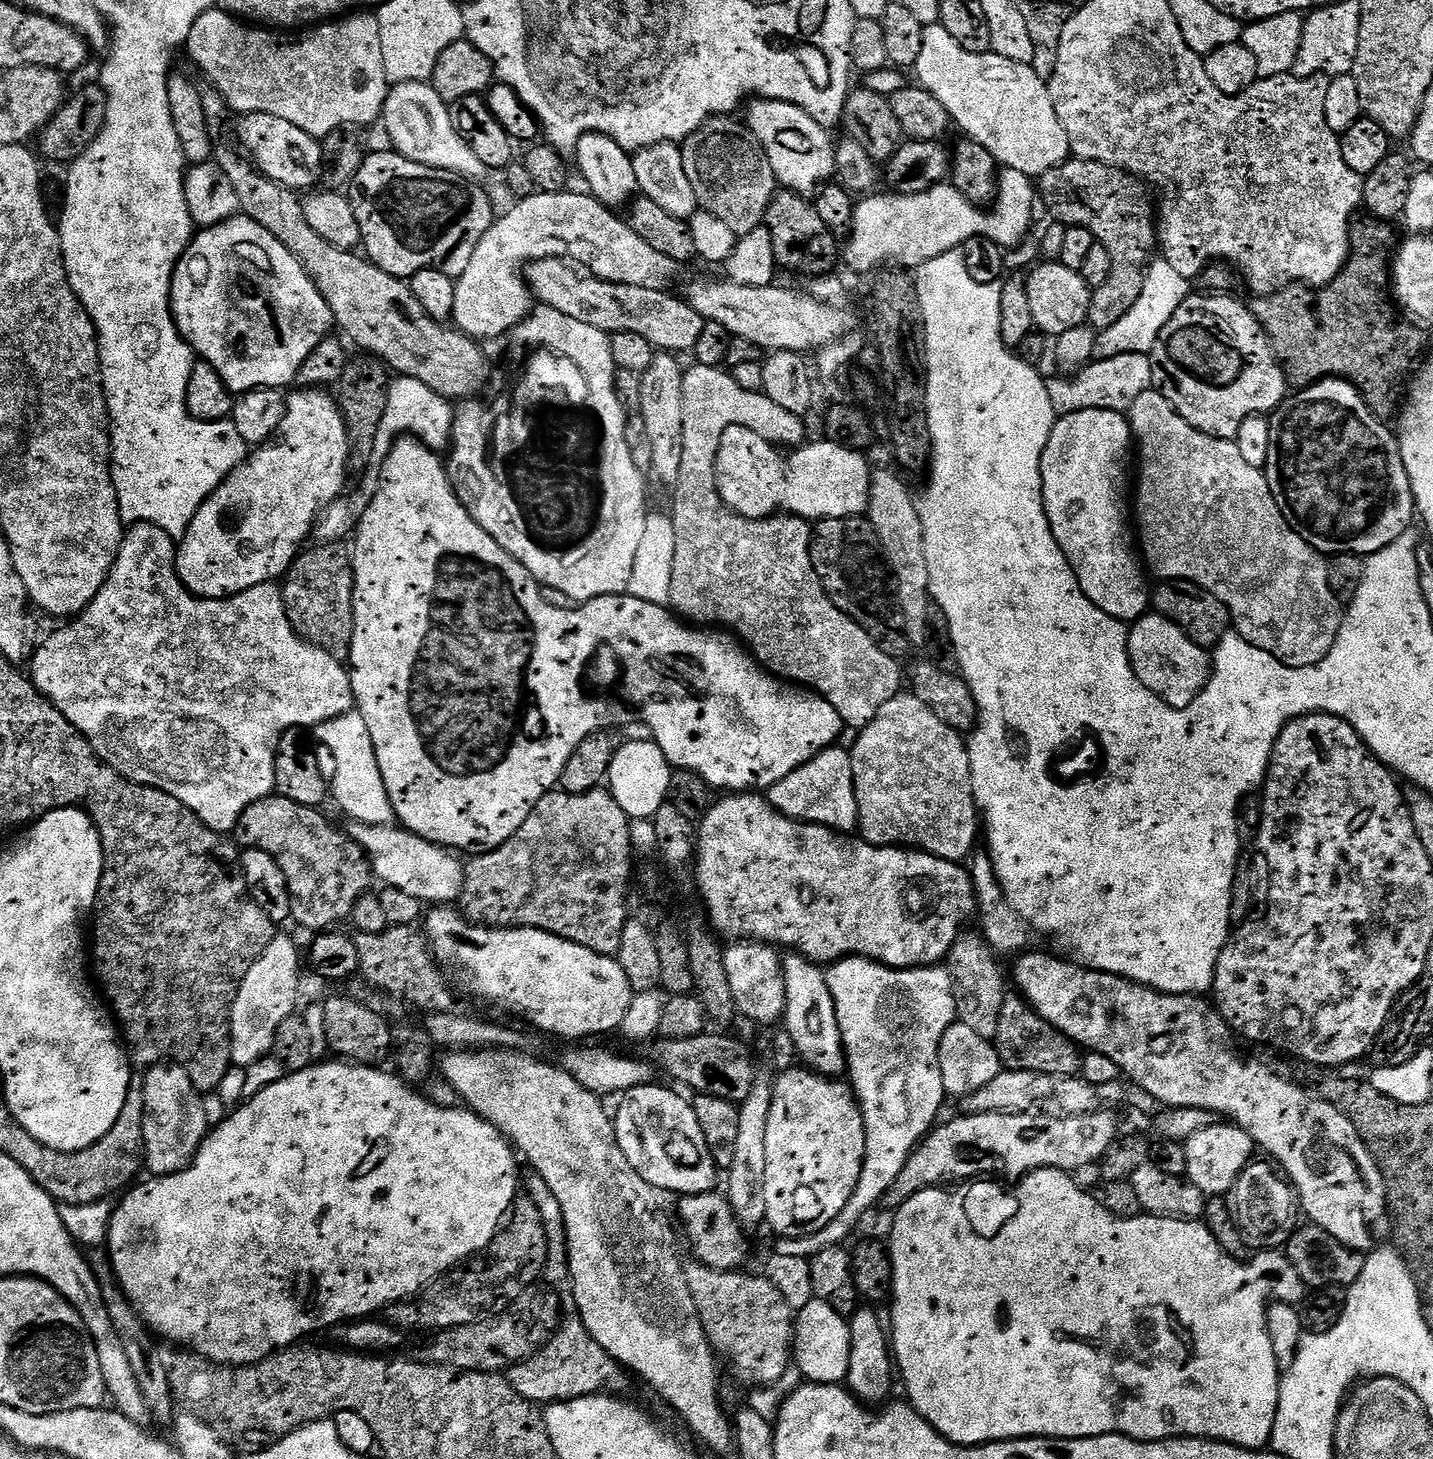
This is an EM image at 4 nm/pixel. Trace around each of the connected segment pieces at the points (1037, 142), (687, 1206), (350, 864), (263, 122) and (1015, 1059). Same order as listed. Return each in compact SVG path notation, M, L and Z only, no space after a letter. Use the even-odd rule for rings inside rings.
M939 23L929 24L924 29L922 55L918 57L914 75L920 79L917 80L919 87L934 94L934 98L946 106L953 125L957 129L960 127L967 139L986 146L986 150L994 154L996 163L1004 168L1039 178L1046 174L1046 170L1057 168L1069 159L1072 150L1070 138L1066 138L1066 130L1062 130L1062 122L1058 122L1047 83L1030 64L1010 62L1010 58L1002 58L993 51L974 54L958 46Z
M713 1190L680 1196L680 1220L684 1223L684 1232L688 1235L688 1244L692 1247L695 1263L704 1264L719 1272L730 1272L741 1267L740 1264L748 1256L748 1240L746 1229L734 1214L727 1195Z
M273 794L254 802L254 806L246 806L234 829L235 843L241 849L266 850L266 854L270 854L270 858L274 858L274 862L282 866L282 874L286 874L286 882L292 895L292 920L309 928L312 934L335 929L339 920L347 921L358 898L365 896L371 889L368 887L374 884L374 873L364 848L358 846L358 842L354 842L343 827L335 828L322 813L320 808L302 806L298 802L290 802L290 798Z
M249 112L241 115L239 120L240 125L236 128L239 147L263 176L293 190L312 190L321 183L321 173L325 169L321 141L317 137L274 114Z
M1019 994L1005 995L1002 1002L1002 1015L998 1017L998 1034L995 1038L996 1052L1000 1055L1001 1065L1009 1072L1026 1070L1038 1074L1054 1074L1055 1076L1079 1076L1080 1061L1082 1059L1081 1049L1066 1034L1062 1034L1046 1018L1036 1013L1035 1008Z

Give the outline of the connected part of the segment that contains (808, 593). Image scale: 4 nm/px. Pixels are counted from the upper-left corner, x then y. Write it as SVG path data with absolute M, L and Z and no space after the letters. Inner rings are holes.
M693 363L691 367L692 369L689 367L687 371L685 371L684 381L682 382L682 467L678 473L678 482L674 486L673 492L676 493L672 496L672 509L670 509L670 515L674 524L675 547L669 605L674 609L677 617L683 618L693 625L719 626L721 629L735 634L747 645L752 655L755 656L756 663L759 664L761 668L771 672L773 676L779 678L781 681L791 682L797 686L803 686L813 692L817 692L822 699L826 702L830 702L830 706L834 706L834 710L838 710L838 714L842 718L842 722L845 726L857 730L865 728L867 724L874 722L874 714L878 714L878 710L882 710L882 706L886 706L886 702L890 702L890 698L894 698L901 691L901 661L897 659L897 657L887 656L886 653L873 642L870 638L870 634L866 634L866 630L862 630L862 626L858 626L846 613L842 610L838 610L838 606L834 606L834 602L826 594L826 590L822 586L822 582L818 578L818 574L812 565L813 525L809 523L809 521L802 519L801 516L793 516L791 514L777 514L768 516L764 520L748 520L744 516L739 516L737 512L730 511L730 509L724 505L722 498L718 494L718 486L716 485L718 446L722 442L722 434L726 434L726 430L730 426L737 424L743 428L755 428L758 435L762 438L766 438L772 444L777 446L789 444L789 449L795 450L805 443L805 421L801 419L801 417L790 414L790 410L782 410L782 406L776 405L775 402L770 402L770 398L765 396L763 392L742 390L742 386L738 386L738 382L734 382L731 371L725 370L723 367L711 368L710 366L702 366L697 363Z

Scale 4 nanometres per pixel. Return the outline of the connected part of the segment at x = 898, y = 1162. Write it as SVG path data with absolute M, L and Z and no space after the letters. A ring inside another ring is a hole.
M850 956L836 961L827 969L830 994L838 1010L838 1030L842 1030L846 1076L862 1110L866 1130L866 1154L862 1162L862 1174L858 1174L858 1186L850 1194L850 1202L842 1206L842 1214L830 1222L818 1234L806 1238L780 1238L775 1242L775 1254L787 1254L789 1258L808 1260L822 1250L845 1243L844 1239L864 1220L864 1215L875 1204L883 1201L886 1190L898 1182L898 1174L906 1162L914 1155L922 1141L937 1123L936 1115L946 1101L942 1086L942 1066L940 1065L940 1043L950 1025L957 1023L956 1003L952 989L952 973L944 966L926 968L887 968L875 960L865 960L862 956Z

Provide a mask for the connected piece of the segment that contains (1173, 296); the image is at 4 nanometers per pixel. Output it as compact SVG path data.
M1153 259L1144 277L1142 294L1138 294L1138 302L1134 302L1134 306L1130 306L1130 310L1122 314L1118 322L1114 322L1114 326L1097 335L1095 359L1105 360L1118 354L1135 352L1151 353L1154 342L1158 342L1158 334L1162 334L1162 326L1174 318L1174 310L1178 310L1178 306L1182 306L1189 295L1190 281L1182 278L1182 274L1178 274L1178 270L1174 270L1174 266L1164 259Z

